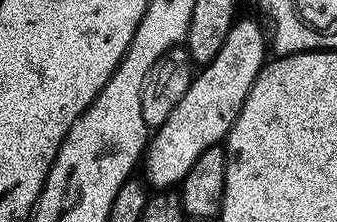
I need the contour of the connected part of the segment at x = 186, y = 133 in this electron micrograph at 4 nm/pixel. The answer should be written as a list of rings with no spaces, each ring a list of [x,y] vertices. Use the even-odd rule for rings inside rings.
[[[251,17],[244,21],[243,18],[236,20],[225,39],[225,47],[217,51],[217,59],[202,66],[192,76],[189,91],[181,95],[181,103],[173,107],[169,119],[165,119],[162,127],[154,130],[150,138],[145,150],[146,180],[152,186],[155,184],[156,190],[178,186],[185,179],[185,175],[189,175],[189,167],[197,163],[201,151],[220,144],[226,138],[265,64],[268,56],[266,53],[269,53],[269,49],[265,44],[262,27]]]

